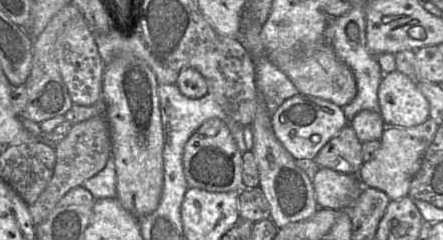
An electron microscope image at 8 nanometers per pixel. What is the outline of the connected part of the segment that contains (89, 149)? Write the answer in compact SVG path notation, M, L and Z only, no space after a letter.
M104 113L80 123L71 123L67 136L54 145L56 164L52 179L35 202L29 204L33 223L41 224L58 202L73 188L99 173L111 157L111 135Z

